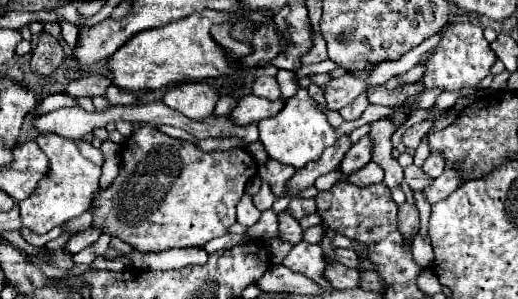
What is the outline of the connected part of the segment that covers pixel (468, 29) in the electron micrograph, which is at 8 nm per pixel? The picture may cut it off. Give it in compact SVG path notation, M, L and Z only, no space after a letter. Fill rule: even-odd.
M453 23L439 45L435 47L435 53L431 55L427 63L427 71L423 77L423 83L427 89L439 87L443 91L457 91L463 87L475 87L481 79L485 79L493 67L497 57L493 55L489 43L483 37L483 29L479 25L471 23Z

